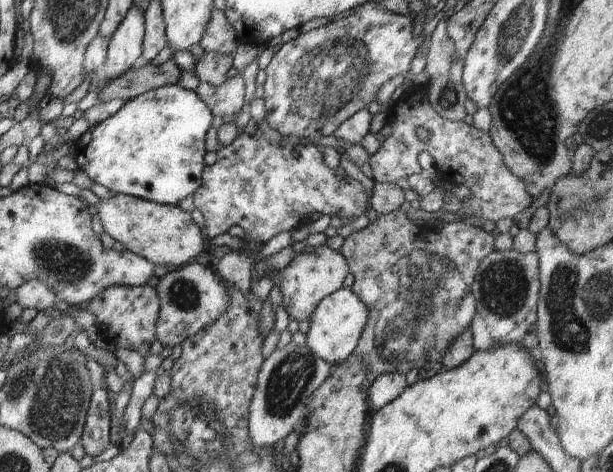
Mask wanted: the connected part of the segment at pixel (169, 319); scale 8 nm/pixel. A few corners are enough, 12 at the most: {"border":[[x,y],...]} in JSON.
{"border":[[212,267],[170,268],[159,296],[156,340],[182,345],[226,309]]}

